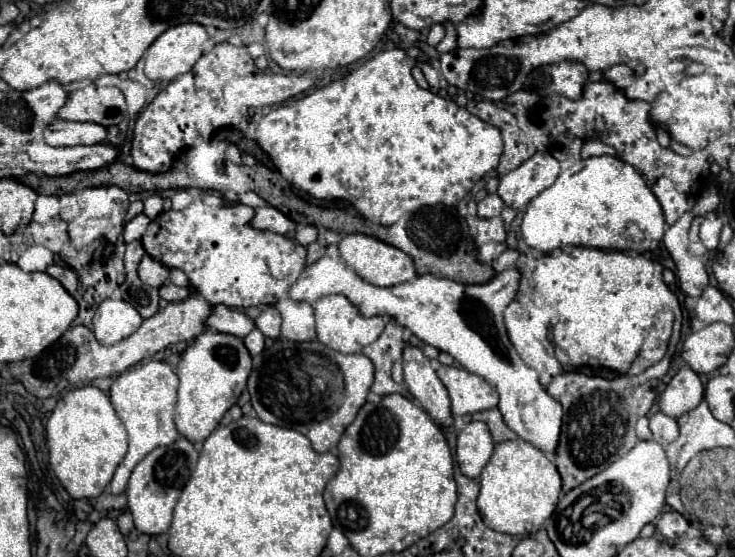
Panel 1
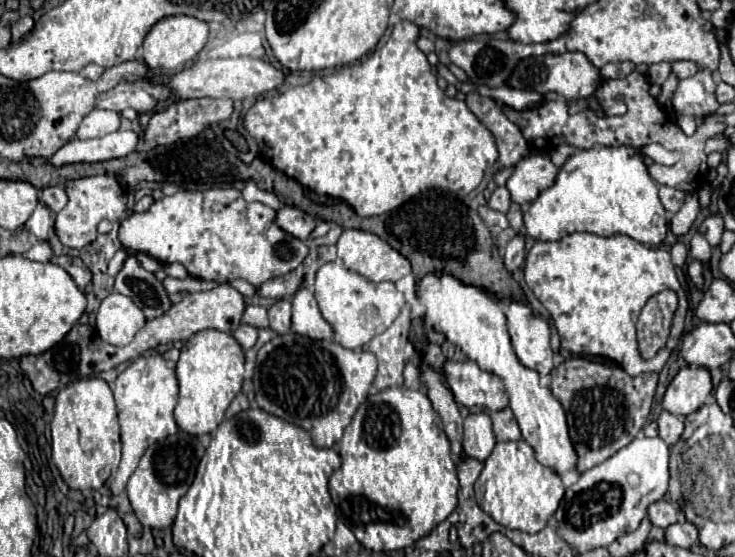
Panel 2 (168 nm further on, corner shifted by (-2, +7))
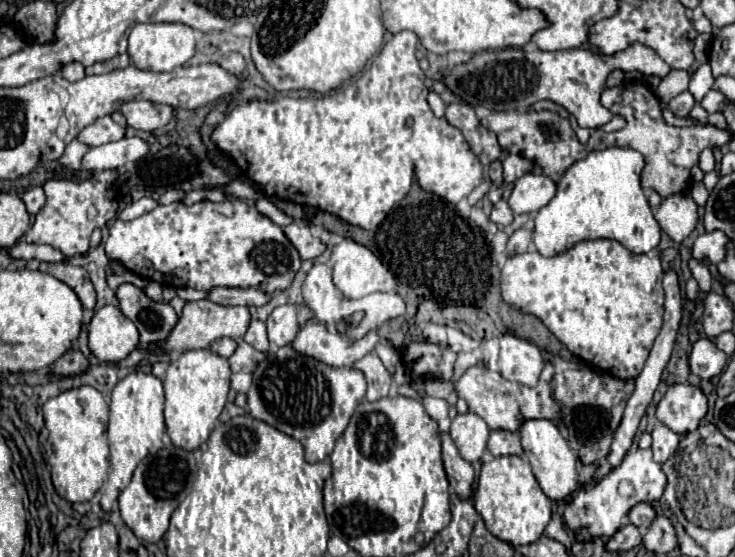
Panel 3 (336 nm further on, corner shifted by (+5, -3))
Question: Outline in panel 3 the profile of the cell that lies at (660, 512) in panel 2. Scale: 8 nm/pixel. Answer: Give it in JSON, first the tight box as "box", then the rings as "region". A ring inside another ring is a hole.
{"box":[628,502,656,528],"region":[[[638,502],[638,504],[628,512],[628,520],[630,520],[634,526],[642,526],[642,528],[648,528],[648,524],[652,524],[654,518],[656,518],[656,512],[654,512],[654,508],[652,508],[648,502]]]}

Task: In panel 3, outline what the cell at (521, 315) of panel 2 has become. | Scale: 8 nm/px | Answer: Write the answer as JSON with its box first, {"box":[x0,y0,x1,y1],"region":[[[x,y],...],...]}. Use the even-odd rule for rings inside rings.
{"box":[498,334,544,386],"region":[[[510,334],[500,336],[498,370],[506,380],[520,382],[524,386],[536,386],[542,368],[544,358],[538,346]]]}

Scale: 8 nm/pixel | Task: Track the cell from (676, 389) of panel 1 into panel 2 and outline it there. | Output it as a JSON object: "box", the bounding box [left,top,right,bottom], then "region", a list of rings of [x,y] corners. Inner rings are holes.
{"box":[663,368,713,416],"region":[[[681,368],[667,386],[667,392],[663,396],[663,408],[675,416],[687,416],[707,402],[711,390],[713,384],[707,368]]]}

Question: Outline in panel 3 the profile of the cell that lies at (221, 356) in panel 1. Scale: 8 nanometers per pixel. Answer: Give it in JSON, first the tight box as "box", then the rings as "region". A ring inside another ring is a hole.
{"box":[164,348,230,450],"region":[[[208,348],[188,350],[168,366],[164,378],[164,398],[166,398],[164,420],[168,436],[172,438],[172,444],[176,448],[196,450],[208,440],[220,412],[224,410],[228,390],[230,390],[228,360],[216,356],[214,352],[208,352]]]}

